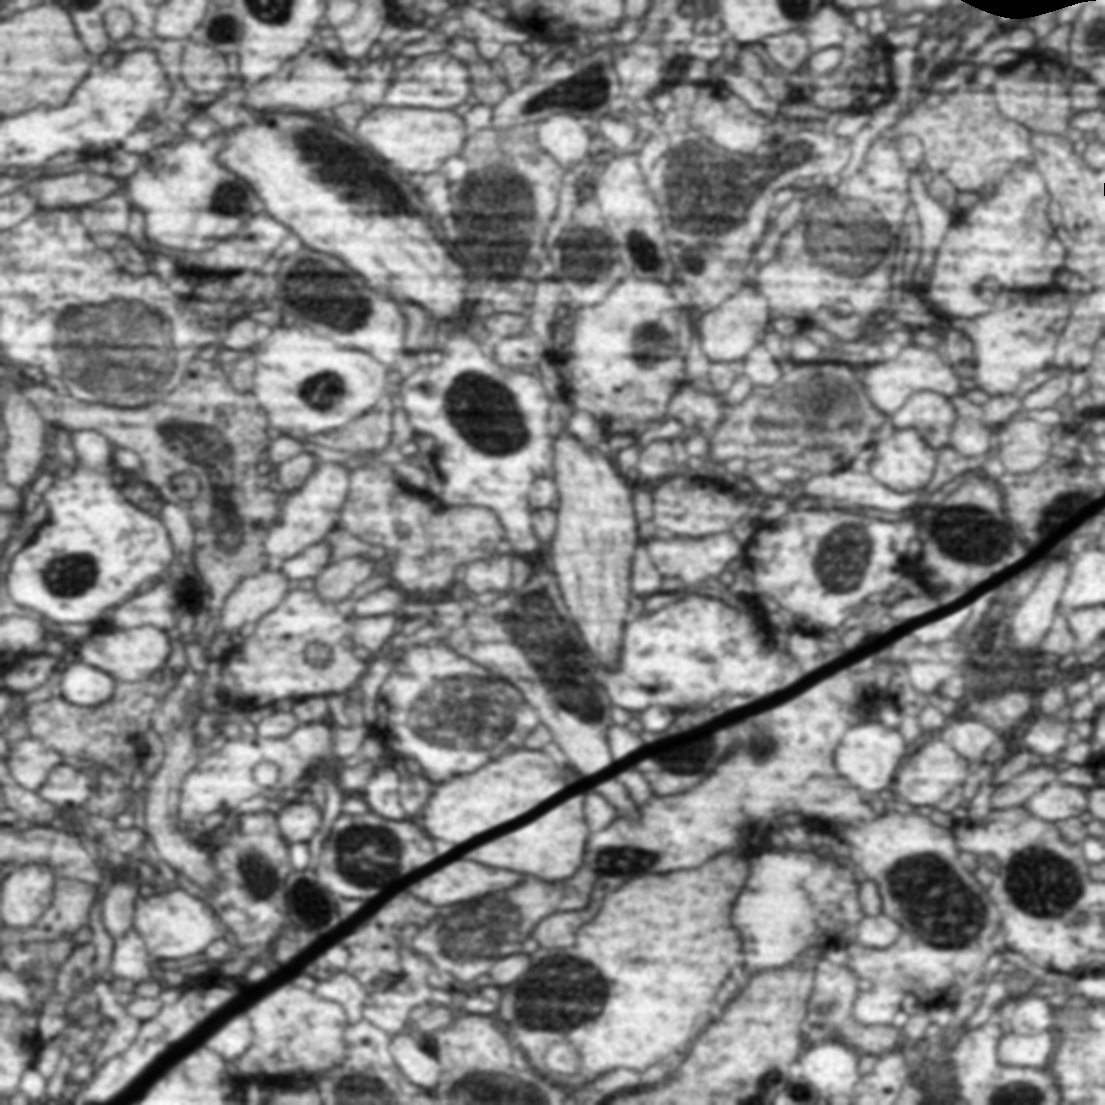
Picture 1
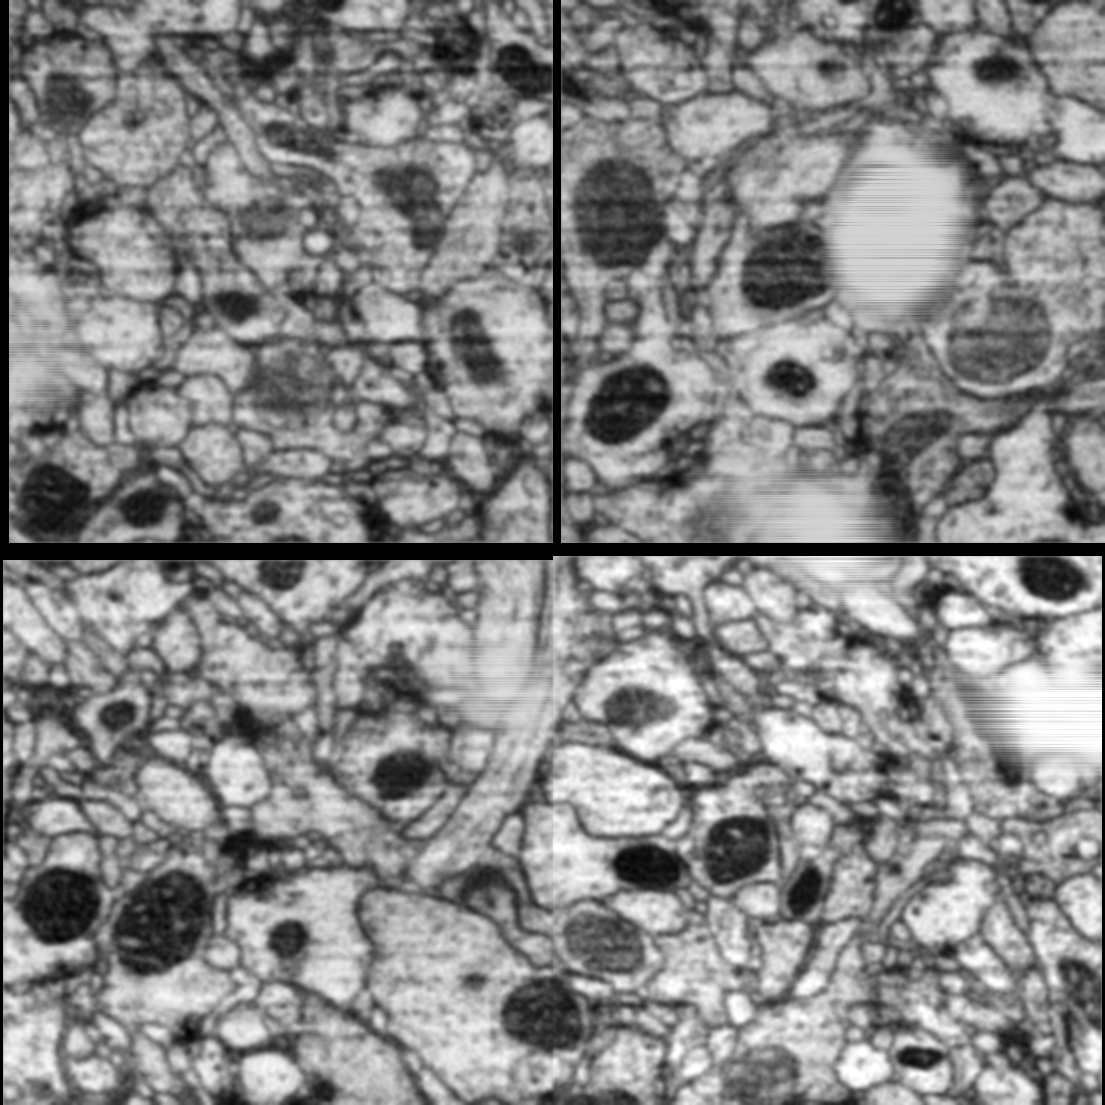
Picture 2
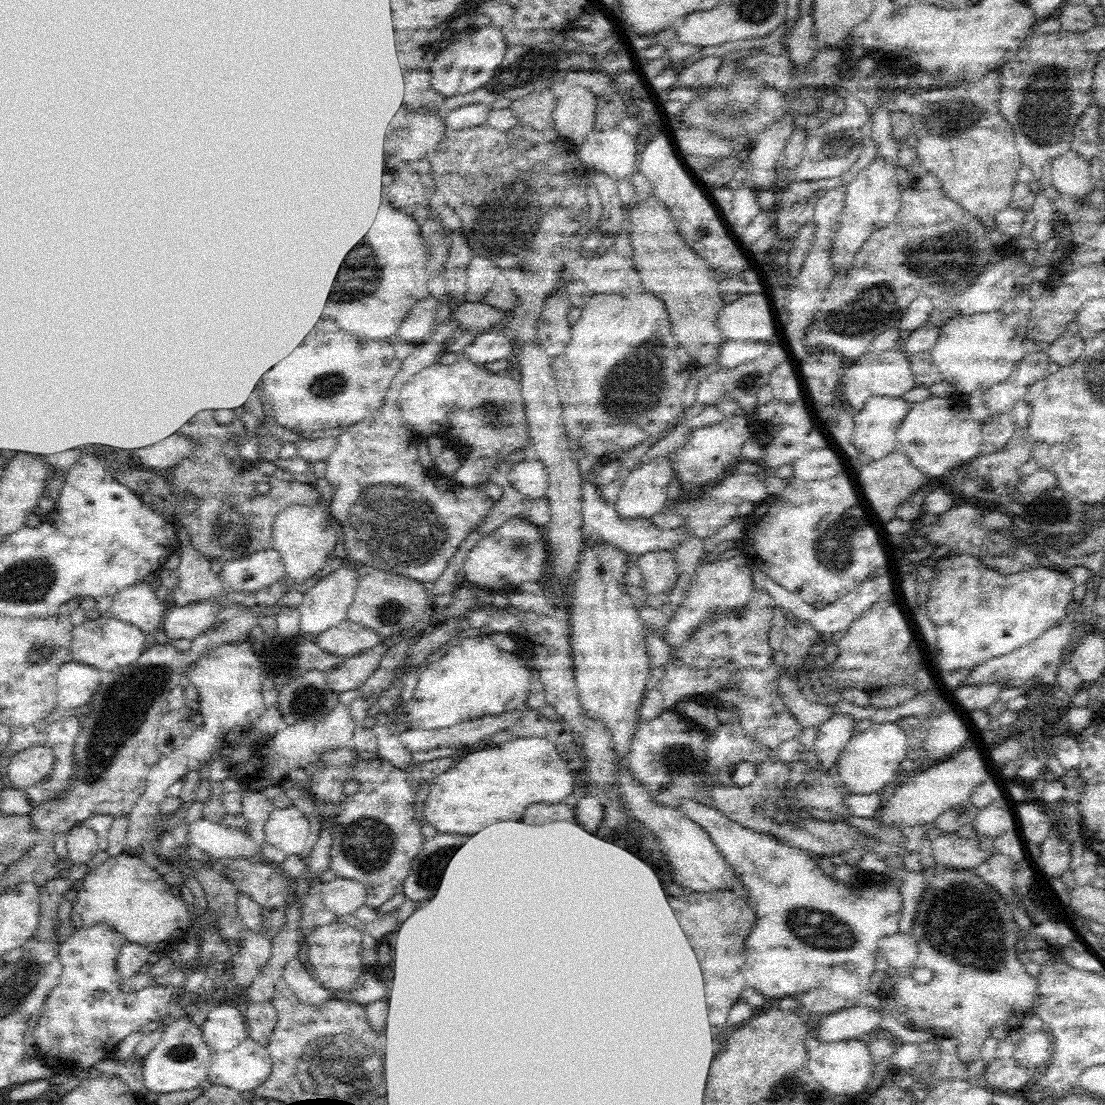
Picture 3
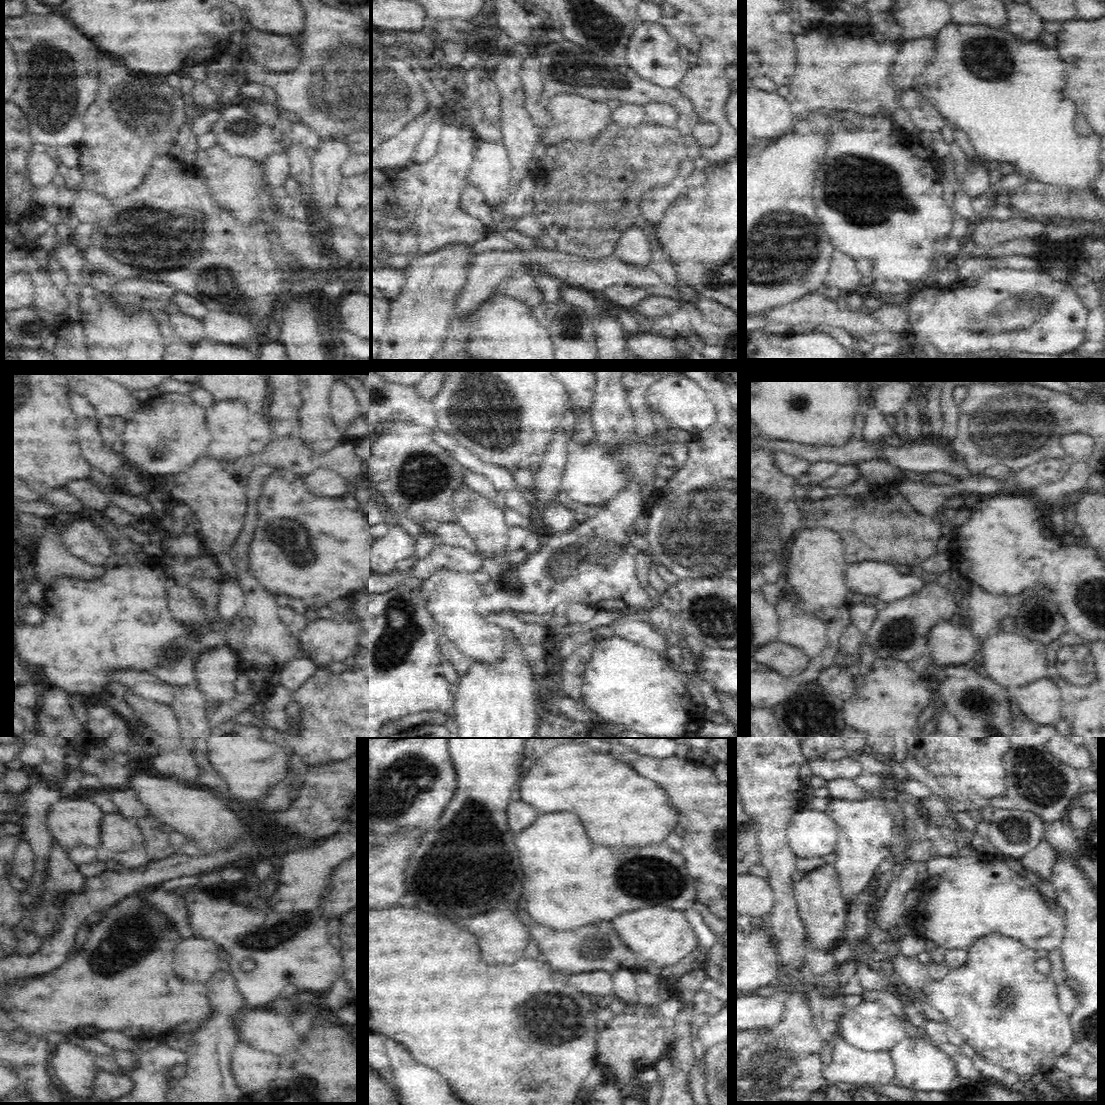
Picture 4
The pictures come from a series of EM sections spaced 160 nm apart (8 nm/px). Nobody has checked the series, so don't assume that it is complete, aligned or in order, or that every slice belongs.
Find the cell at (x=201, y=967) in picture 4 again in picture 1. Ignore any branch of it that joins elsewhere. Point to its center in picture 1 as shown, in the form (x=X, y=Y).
(x=877, y=932)

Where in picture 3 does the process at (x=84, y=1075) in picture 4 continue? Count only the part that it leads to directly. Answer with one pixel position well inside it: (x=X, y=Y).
(x=1034, y=1049)

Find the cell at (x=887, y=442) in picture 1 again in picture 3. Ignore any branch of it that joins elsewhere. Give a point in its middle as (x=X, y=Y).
(x=884, y=483)

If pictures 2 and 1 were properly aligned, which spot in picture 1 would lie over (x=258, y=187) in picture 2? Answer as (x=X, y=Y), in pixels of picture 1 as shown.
(x=857, y=200)

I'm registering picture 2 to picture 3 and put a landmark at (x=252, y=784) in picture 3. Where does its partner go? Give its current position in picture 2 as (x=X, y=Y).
(x=850, y=788)

